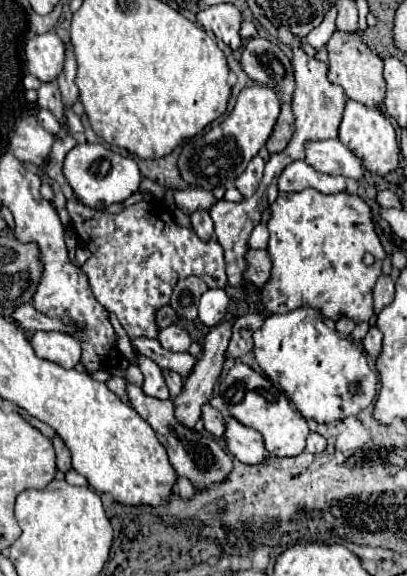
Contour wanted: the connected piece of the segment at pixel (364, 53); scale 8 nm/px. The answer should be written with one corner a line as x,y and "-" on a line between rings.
335,30
333,38
327,44
327,52
329,52
329,80
333,84
339,84
347,98
357,100
365,106
371,108
379,108
383,104
383,96
387,92
387,84
383,80
383,60
379,56
375,56
359,38
359,34
353,32
339,32

